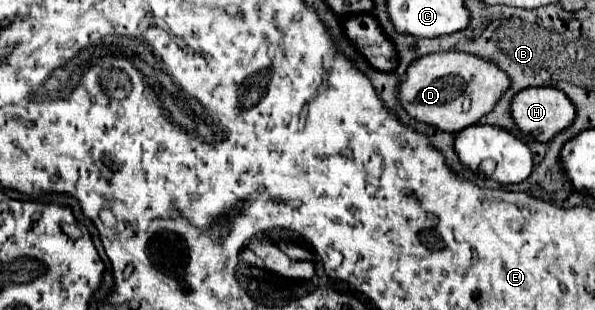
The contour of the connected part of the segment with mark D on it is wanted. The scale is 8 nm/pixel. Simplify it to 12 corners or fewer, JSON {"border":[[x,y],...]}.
{"border":[[459,51],[411,63],[399,99],[457,133],[487,115],[509,77]]}

